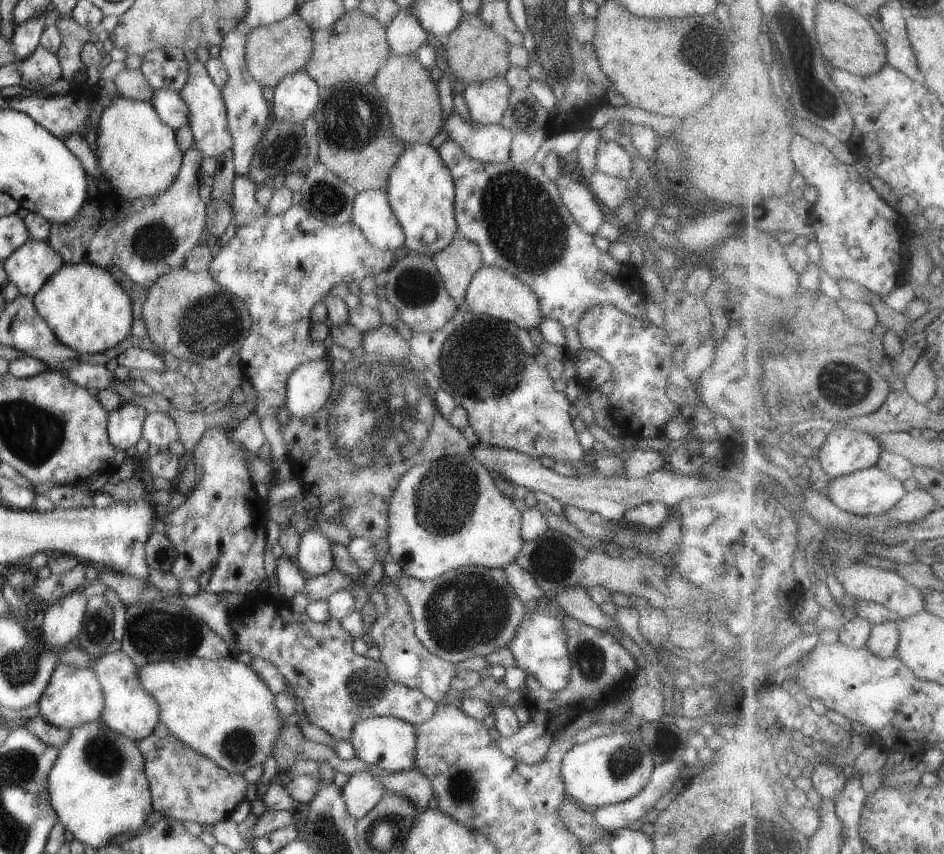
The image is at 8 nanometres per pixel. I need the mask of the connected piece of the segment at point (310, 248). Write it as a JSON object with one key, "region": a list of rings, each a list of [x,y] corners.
{"region":[[[302,202],[293,203],[286,212],[276,216],[265,212],[252,224],[240,226],[230,242],[220,248],[208,271],[224,290],[237,296],[248,307],[252,326],[237,354],[242,360],[240,370],[256,392],[255,410],[259,420],[276,417],[286,404],[286,380],[297,366],[326,356],[324,341],[314,341],[310,337],[313,323],[310,312],[316,302],[322,301],[336,284],[349,285],[367,276],[376,278],[380,272],[390,269],[395,261],[394,252],[370,246],[362,230],[351,220],[341,225],[326,224],[312,216]]]}

